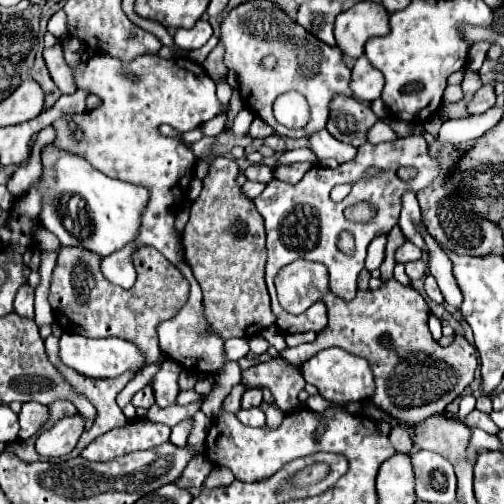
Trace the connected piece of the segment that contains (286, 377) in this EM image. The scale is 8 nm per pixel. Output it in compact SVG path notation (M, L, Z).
M271 359L243 371L241 383L245 387L267 387L273 393L277 407L283 413L289 413L291 407L299 403L297 393L303 389L305 379L301 377L301 371L293 369L285 359Z

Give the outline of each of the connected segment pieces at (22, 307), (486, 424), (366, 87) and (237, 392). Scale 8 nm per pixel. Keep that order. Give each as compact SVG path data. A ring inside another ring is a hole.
M25 285L25 289L21 289L21 293L17 293L17 301L15 301L15 313L19 313L25 319L33 321L33 289L29 285Z
M471 411L471 413L467 415L467 425L471 425L471 427L479 427L479 429L491 433L491 435L499 431L499 427L491 421L491 417L489 417L487 413L481 413L481 411Z
M365 55L359 57L353 67L353 81L351 81L353 97L359 101L365 101L365 103L371 103L371 101L379 99L383 85L385 85L383 73L377 71Z
M239 383L231 389L231 393L223 401L223 409L229 409L231 413L237 413L241 409L241 395L245 393L245 387Z

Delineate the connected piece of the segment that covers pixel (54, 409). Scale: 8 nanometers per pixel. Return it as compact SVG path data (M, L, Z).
M55 400L51 405L48 405L49 420L42 426L41 430L50 429L58 420L65 416L69 416L69 411L75 411L75 406L70 403L63 403L63 400Z

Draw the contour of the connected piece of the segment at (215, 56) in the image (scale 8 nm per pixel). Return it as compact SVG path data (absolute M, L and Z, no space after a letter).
M221 43L209 53L209 57L205 59L205 63L203 63L203 67L205 67L205 71L209 73L209 75L213 75L213 73L217 73L217 75L227 75L227 69L225 69L225 65L223 65L223 49L221 49Z

